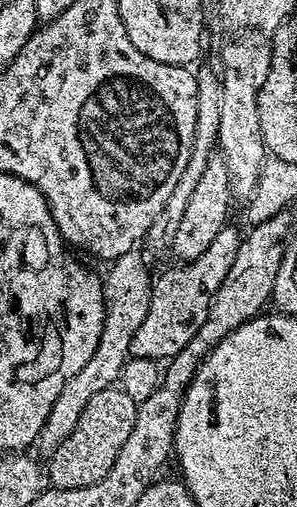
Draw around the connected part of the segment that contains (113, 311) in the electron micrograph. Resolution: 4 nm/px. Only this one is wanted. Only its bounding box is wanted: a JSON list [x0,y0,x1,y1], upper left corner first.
[36,250,152,457]

